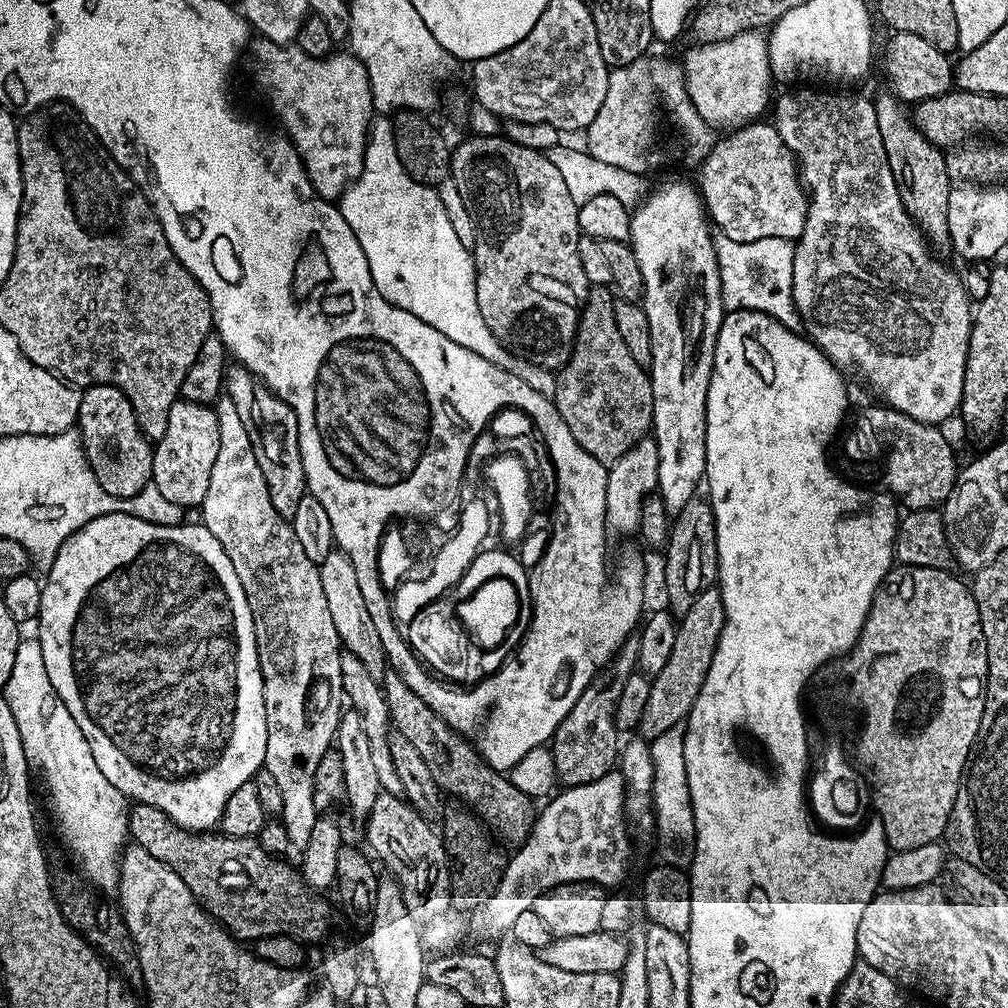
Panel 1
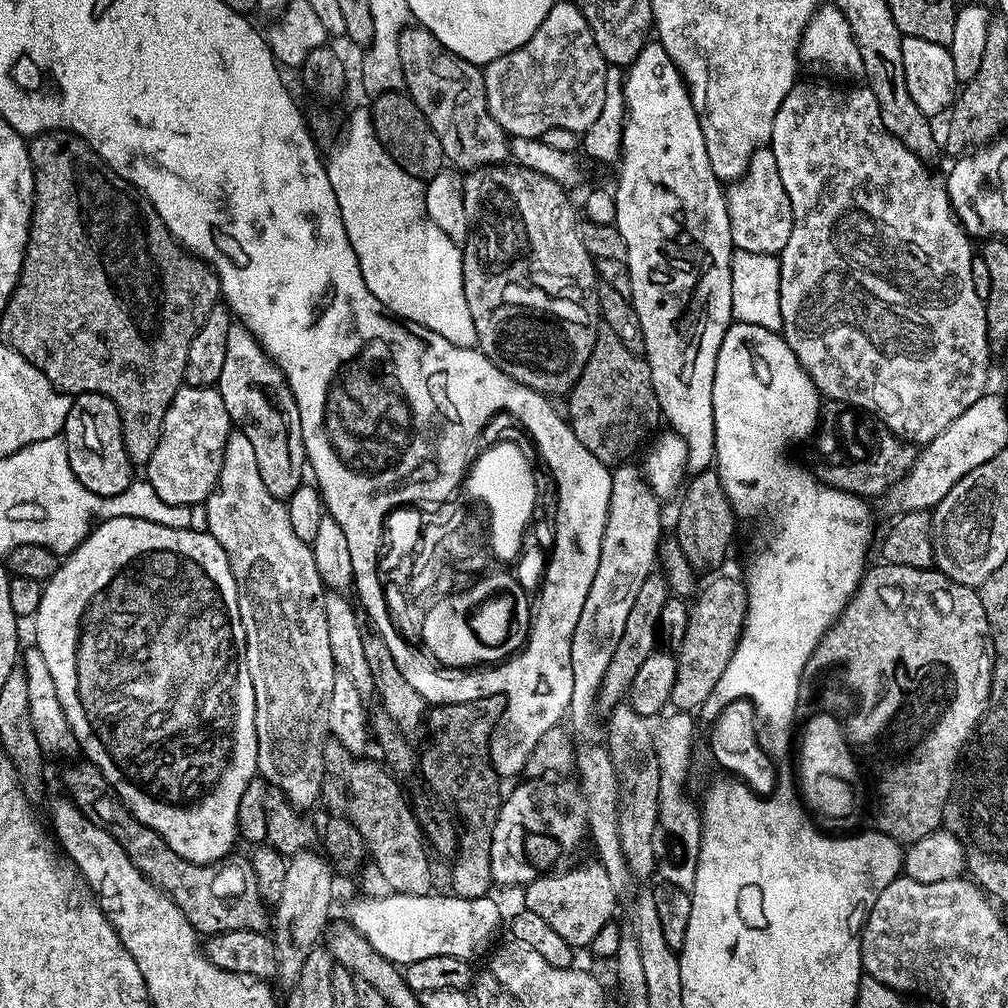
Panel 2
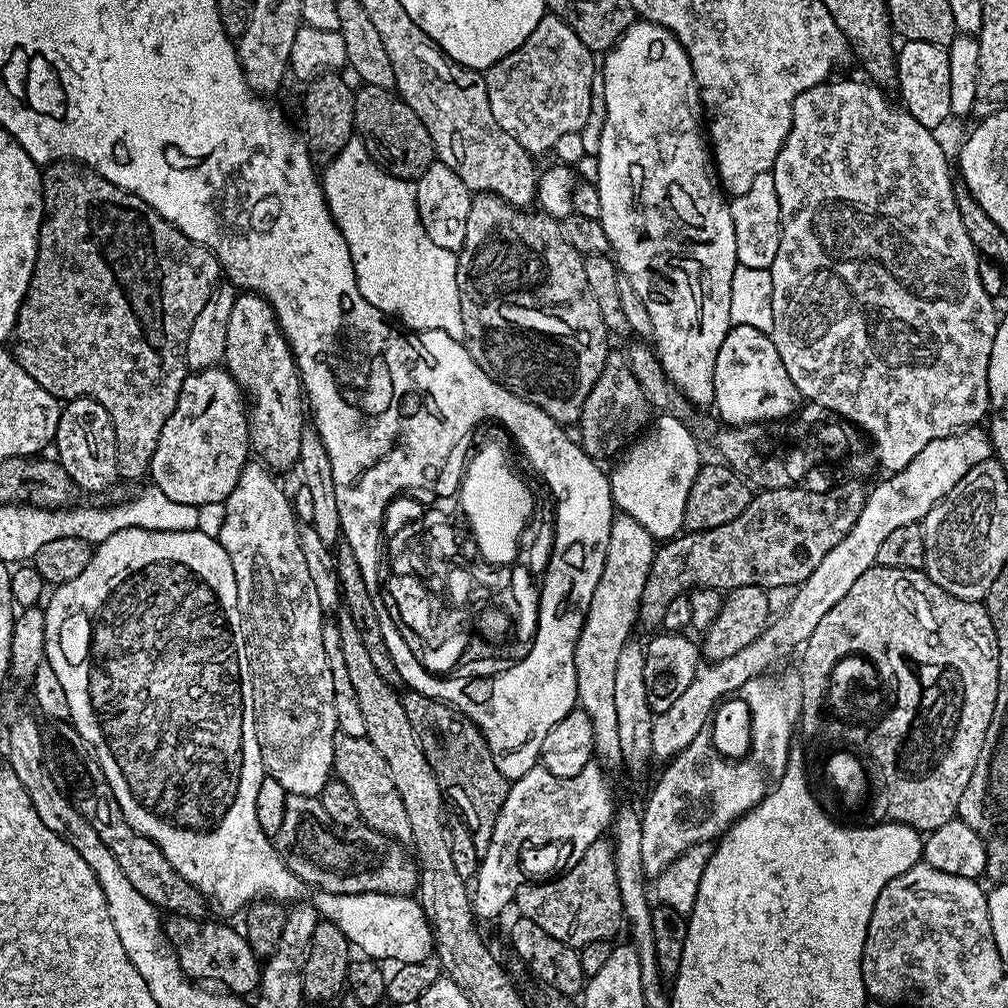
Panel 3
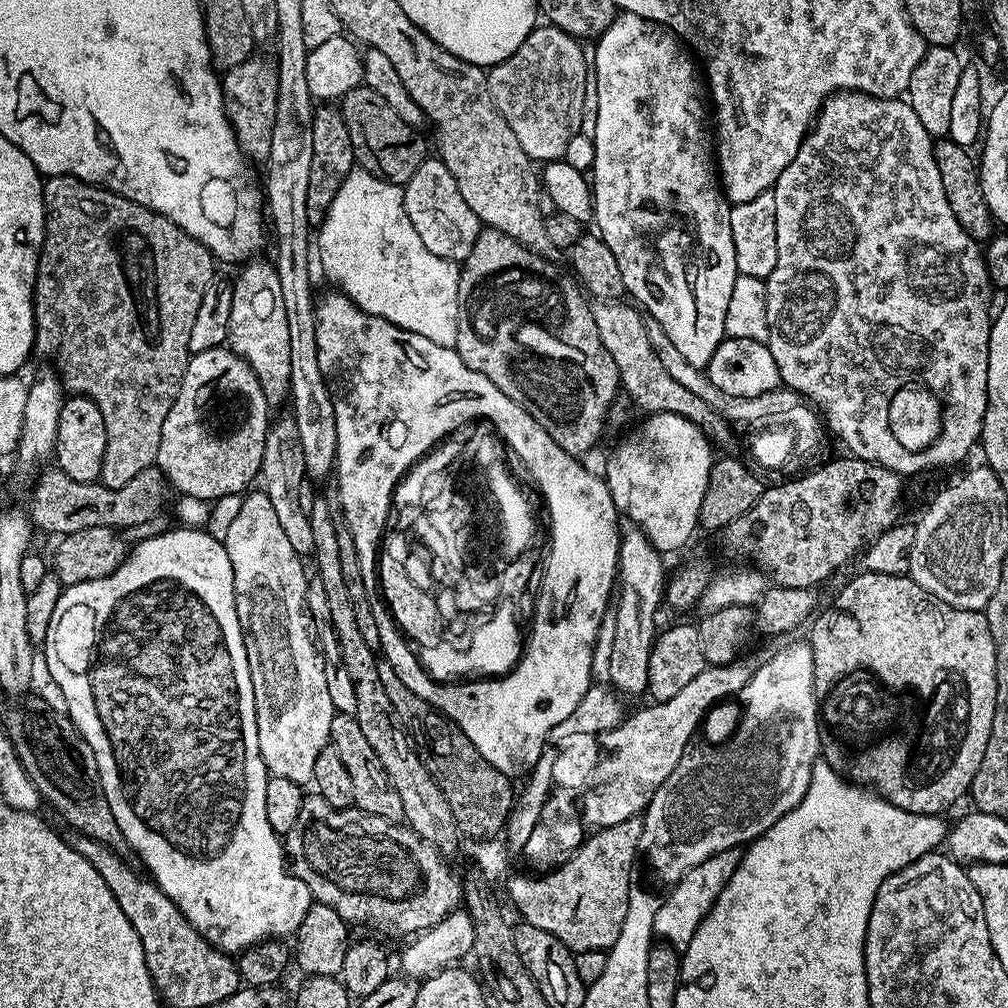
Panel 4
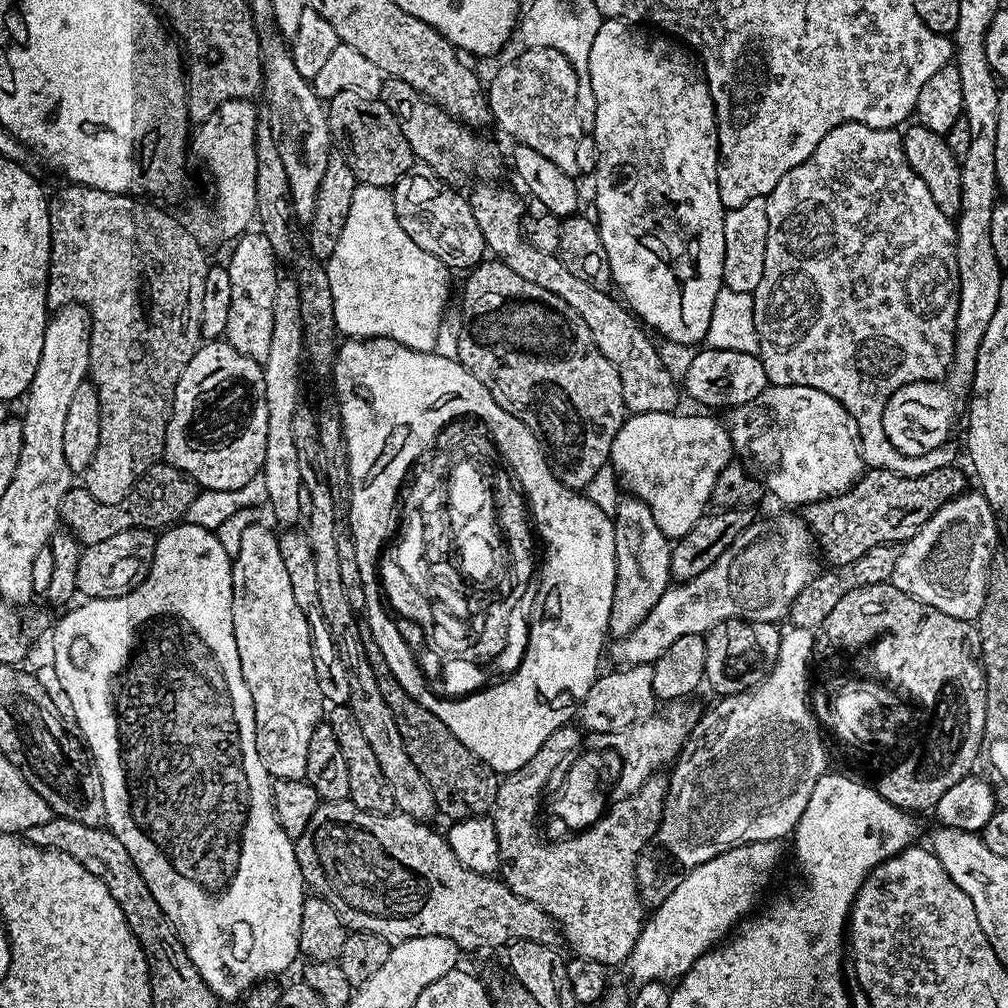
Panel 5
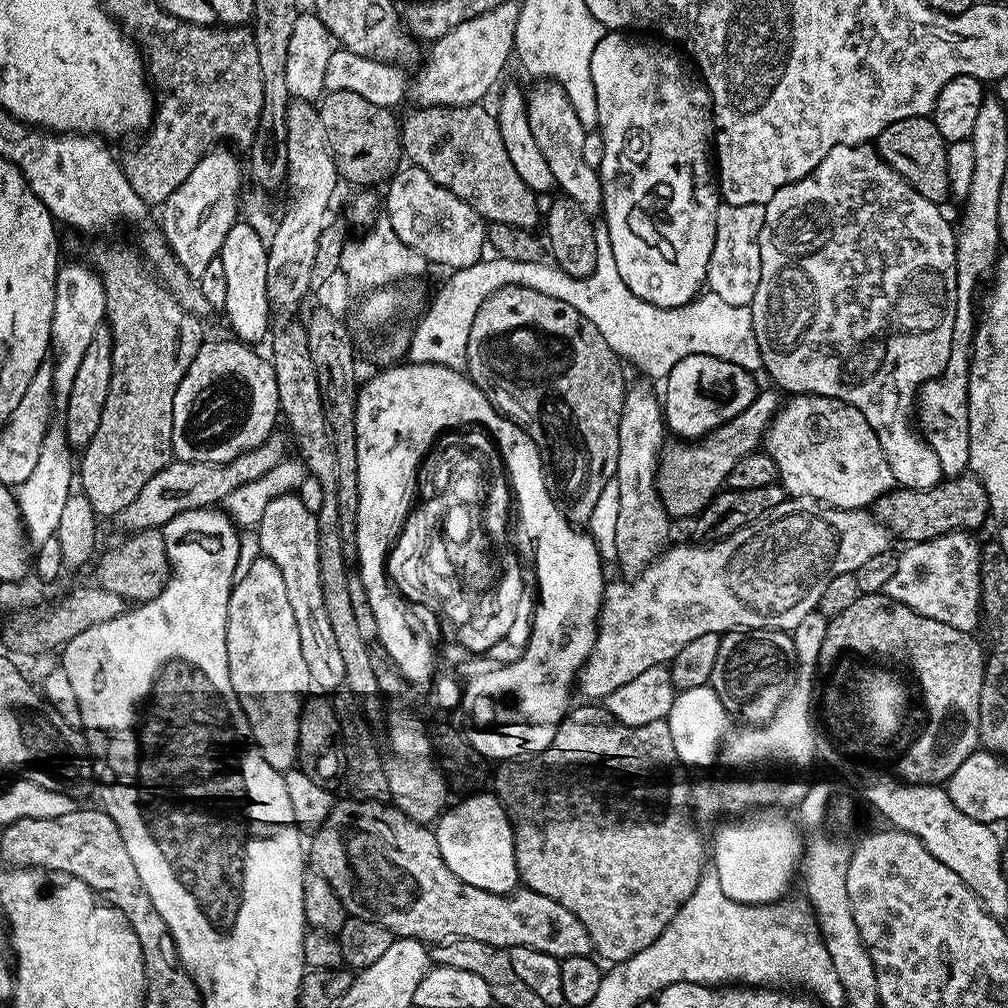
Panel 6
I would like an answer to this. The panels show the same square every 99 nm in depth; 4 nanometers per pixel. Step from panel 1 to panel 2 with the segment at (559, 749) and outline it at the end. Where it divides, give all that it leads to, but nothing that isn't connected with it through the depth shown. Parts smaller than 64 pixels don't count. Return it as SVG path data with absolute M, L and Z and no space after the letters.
M650 575L646 578L646 582L642 582L642 587L634 598L634 606L630 606L630 614L626 617L622 629L622 638L618 638L618 646L614 646L614 658L606 669L606 678L602 678L598 701L601 709L611 710L625 699L630 682L634 682L634 674L638 674L642 662L646 662L646 658L650 658L650 654L657 651L658 618L662 614L662 606L666 606L666 602L670 599L667 579L659 575Z

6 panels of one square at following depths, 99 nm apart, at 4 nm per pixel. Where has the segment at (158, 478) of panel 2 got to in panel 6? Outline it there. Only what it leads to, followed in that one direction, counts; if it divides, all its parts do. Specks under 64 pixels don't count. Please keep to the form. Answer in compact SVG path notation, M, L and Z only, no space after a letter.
M235 338L227 339L209 339L201 344L194 362L190 362L190 370L186 370L178 386L178 394L174 394L172 454L177 460L228 464L234 458L254 450L277 427L280 399L271 359L264 357L263 360L255 347Z

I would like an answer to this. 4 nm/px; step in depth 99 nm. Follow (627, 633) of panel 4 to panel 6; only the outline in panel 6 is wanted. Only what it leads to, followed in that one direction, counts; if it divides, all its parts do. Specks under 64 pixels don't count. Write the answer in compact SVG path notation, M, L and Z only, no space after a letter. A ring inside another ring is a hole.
M629 387L624 393L618 426L618 550L616 560L625 577L635 578L648 569L669 547L670 517L656 485L656 465L666 443L666 421L662 400L648 388ZM665 436L665 437L664 437Z

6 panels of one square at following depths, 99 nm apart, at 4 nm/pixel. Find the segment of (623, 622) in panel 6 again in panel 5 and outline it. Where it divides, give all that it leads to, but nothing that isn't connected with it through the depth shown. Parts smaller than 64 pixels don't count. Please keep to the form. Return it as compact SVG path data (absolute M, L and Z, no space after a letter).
M784 510L781 516L772 516L769 520L757 519L745 532L738 534L734 542L730 542L722 558L718 558L710 570L702 570L702 574L693 580L673 583L664 591L662 598L658 598L658 606L646 614L644 621L629 636L619 637L613 648L611 645L610 656L612 652L613 658L621 660L620 664L624 666L653 665L659 656L670 650L670 646L674 646L674 642L678 642L678 638L686 638L686 634L704 636L711 628L727 620L753 620L767 624L784 620L798 594L822 572L822 556L818 551L816 537L808 529L803 515L796 513L795 516L792 512L795 511Z

